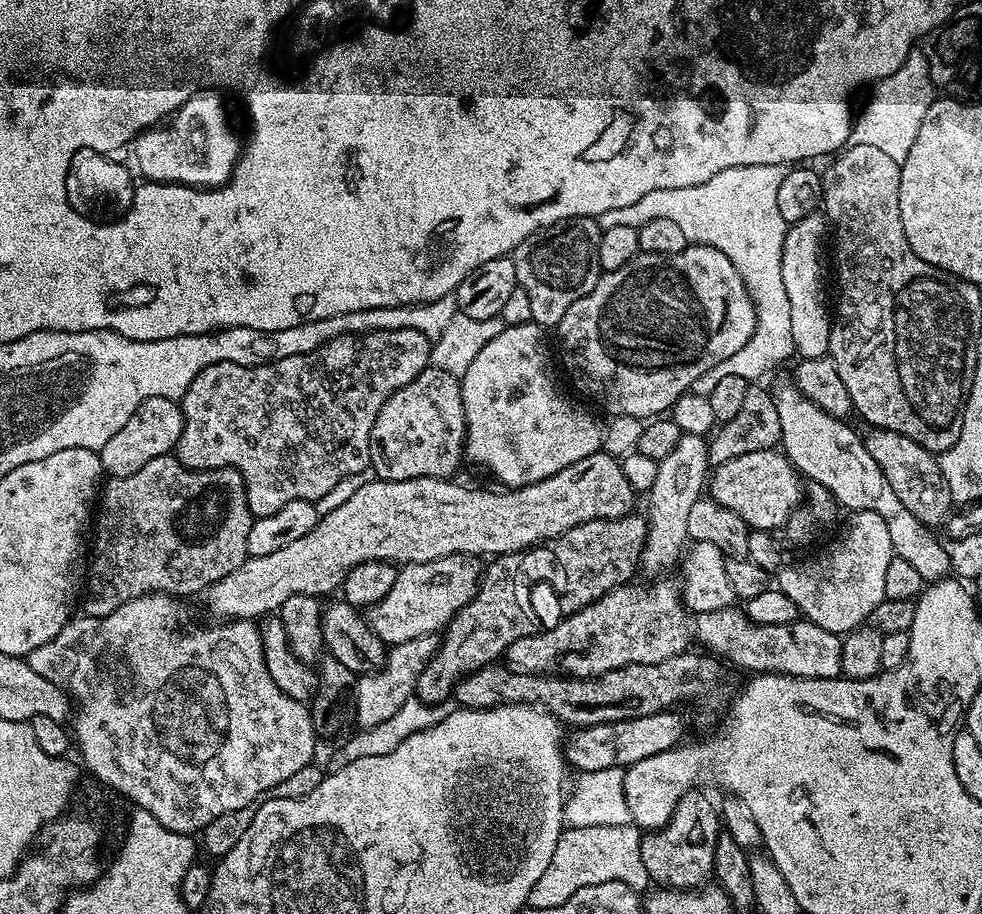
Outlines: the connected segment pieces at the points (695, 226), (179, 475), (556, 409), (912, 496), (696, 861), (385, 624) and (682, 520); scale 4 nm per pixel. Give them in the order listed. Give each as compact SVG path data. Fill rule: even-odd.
M783 164L734 166L698 186L650 190L650 194L642 194L631 206L622 206L598 217L601 229L630 226L637 230L646 222L654 222L654 218L666 218L682 229L689 242L714 246L734 262L734 270L738 270L756 306L756 329L738 354L726 358L726 362L718 362L694 380L690 390L696 394L707 397L720 379L729 375L746 378L749 382L759 381L756 379L763 372L793 355L790 298L786 298L786 286L782 282L782 246L790 226L782 214L778 214L778 186L782 186L785 171Z
M169 454L146 462L138 474L109 479L99 493L98 511L94 516L96 545L93 548L91 545L90 563L86 568L83 615L105 616L118 610L118 606L128 600L149 596L152 592L162 592L173 598L203 593L214 582L226 578L226 574L238 570L238 566L248 559L248 539L253 519L244 479L233 468L194 470Z
M534 323L505 326L498 338L486 342L482 351L470 362L470 370L460 380L464 417L468 431L464 442L467 459L489 468L505 489L530 486L566 470L574 462L582 462L590 454L601 451L602 424L586 409L560 393L560 388L548 377L548 360L544 357L545 329Z
M876 428L869 436L863 437L866 450L870 450L870 458L878 462L882 474L894 486L902 506L914 514L922 524L937 526L944 520L944 515L954 508L954 501L950 494L950 486L944 480L940 469L939 459L933 458L918 439L911 440L911 435L900 430L888 428ZM892 431L892 432L891 432Z
M699 789L687 790L662 832L648 832L641 837L642 862L649 879L659 887L681 890L703 887L713 875L714 849L721 831L722 818L715 803Z
M443 556L421 564L406 564L397 571L390 594L367 609L366 619L372 633L386 646L407 642L419 635L439 633L462 606L474 598L480 584L482 564L475 556Z
M681 435L680 441L673 446L666 458L658 461L658 474L654 478L654 486L647 493L648 537L645 546L648 556L674 556L681 559L686 545L689 543L686 530L686 517L690 514L694 502L702 499L706 481L710 476L708 463L708 440L703 436Z

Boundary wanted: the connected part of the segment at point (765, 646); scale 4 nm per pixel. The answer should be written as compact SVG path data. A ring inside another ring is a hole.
M733 606L714 610L713 612L701 612L695 617L694 632L697 637L704 639L704 644L709 653L717 657L729 656L740 668L745 668L748 674L761 672L781 672L784 676L801 676L802 678L814 678L815 680L835 680L842 673L842 639L839 635L822 626L813 624L810 620L797 618L788 624L756 624L748 618L747 611L738 610Z

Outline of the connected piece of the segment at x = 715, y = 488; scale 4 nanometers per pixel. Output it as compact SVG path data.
M767 448L730 462L715 465L710 476L710 496L726 510L734 510L738 518L747 522L749 529L775 533L783 529L795 508L802 503L802 477L783 451Z

